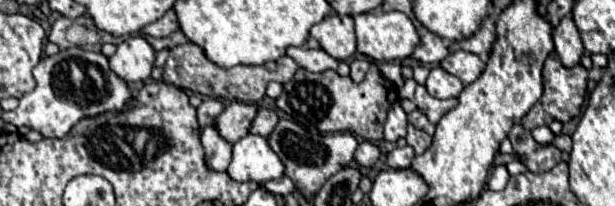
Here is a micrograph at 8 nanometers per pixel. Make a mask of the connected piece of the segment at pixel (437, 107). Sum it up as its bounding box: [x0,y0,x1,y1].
[414,86,458,124]

